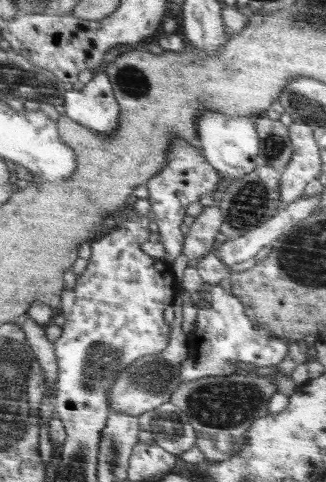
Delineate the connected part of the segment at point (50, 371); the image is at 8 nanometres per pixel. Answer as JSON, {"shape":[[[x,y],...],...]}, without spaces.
{"shape":[[[24,316],[19,321],[19,326],[28,337],[29,344],[32,345],[33,351],[36,352],[42,367],[44,367],[46,385],[55,386],[58,377],[57,357],[53,343],[50,343],[45,335],[45,327],[36,323],[33,319]]]}

